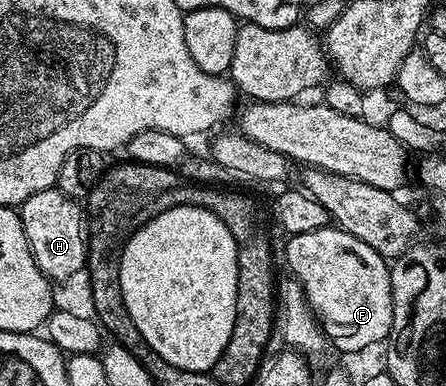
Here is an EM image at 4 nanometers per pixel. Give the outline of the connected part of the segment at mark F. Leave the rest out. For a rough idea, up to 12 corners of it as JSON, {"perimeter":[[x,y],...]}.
{"perimeter":[[337,226],[284,256],[339,353],[389,337],[387,259]]}

